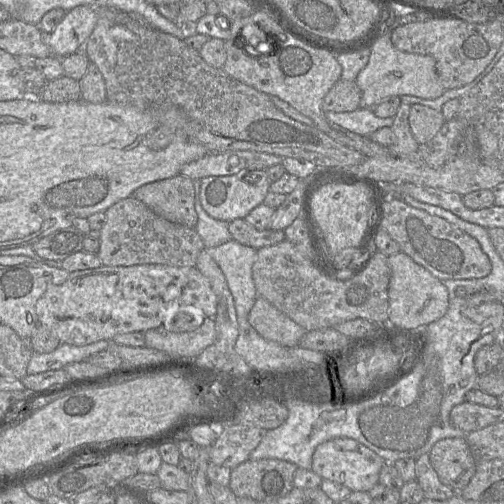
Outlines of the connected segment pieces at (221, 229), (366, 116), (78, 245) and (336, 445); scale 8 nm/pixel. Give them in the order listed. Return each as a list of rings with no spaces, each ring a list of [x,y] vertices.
[[[194,179],[193,186],[194,206],[198,215],[195,230],[203,240],[204,248],[216,247],[233,239],[228,229],[229,222],[217,220],[203,209],[200,202],[201,179]]]
[[[358,108],[350,112],[325,112],[328,120],[361,136],[369,136],[381,127],[391,127],[394,117],[379,118],[371,108]]]
[[[74,226],[60,229],[32,244],[34,251],[43,259],[63,261],[83,250],[84,234]]]
[[[337,437],[320,443],[312,456],[311,470],[322,479],[342,484],[352,491],[369,491],[379,482],[379,473],[386,461],[373,450],[348,437]]]

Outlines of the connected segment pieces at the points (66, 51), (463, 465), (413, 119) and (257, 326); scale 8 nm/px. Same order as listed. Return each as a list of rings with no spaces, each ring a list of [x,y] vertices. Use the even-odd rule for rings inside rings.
[[[80,5],[68,10],[62,21],[50,33],[42,32],[44,43],[52,55],[63,58],[82,51],[98,21],[97,10]]]
[[[465,437],[440,439],[428,454],[439,480],[456,493],[462,491],[475,473],[475,460]]]
[[[422,104],[410,106],[408,120],[411,133],[419,144],[431,140],[445,123],[442,111]]]
[[[257,296],[249,312],[248,321],[260,336],[284,347],[297,346],[306,332],[303,327],[261,296]]]

